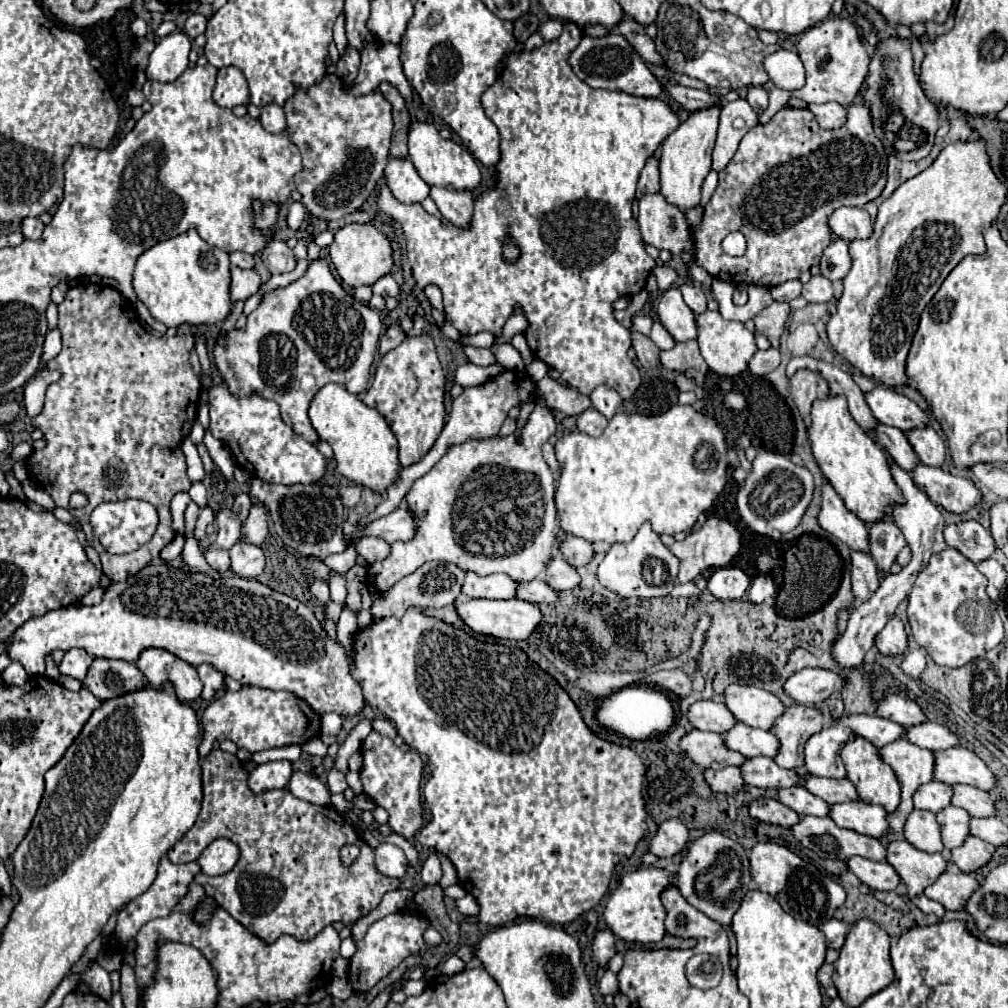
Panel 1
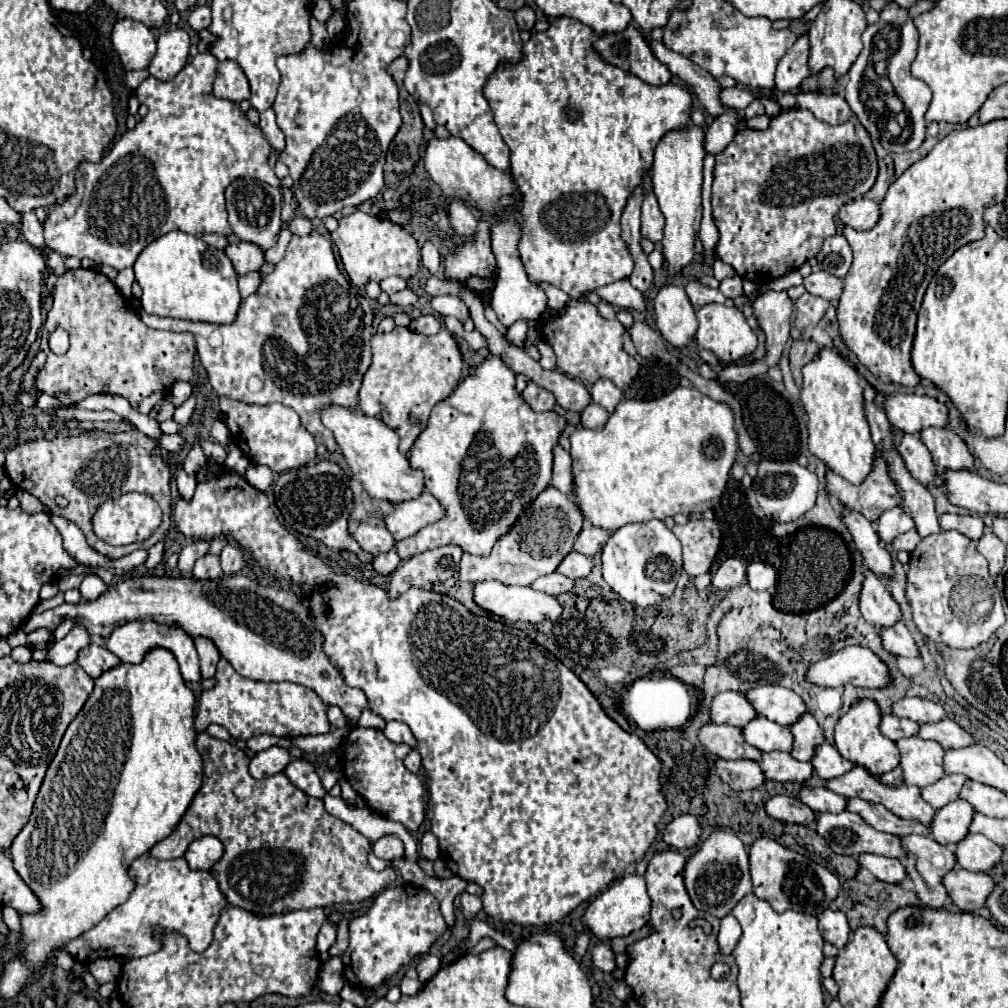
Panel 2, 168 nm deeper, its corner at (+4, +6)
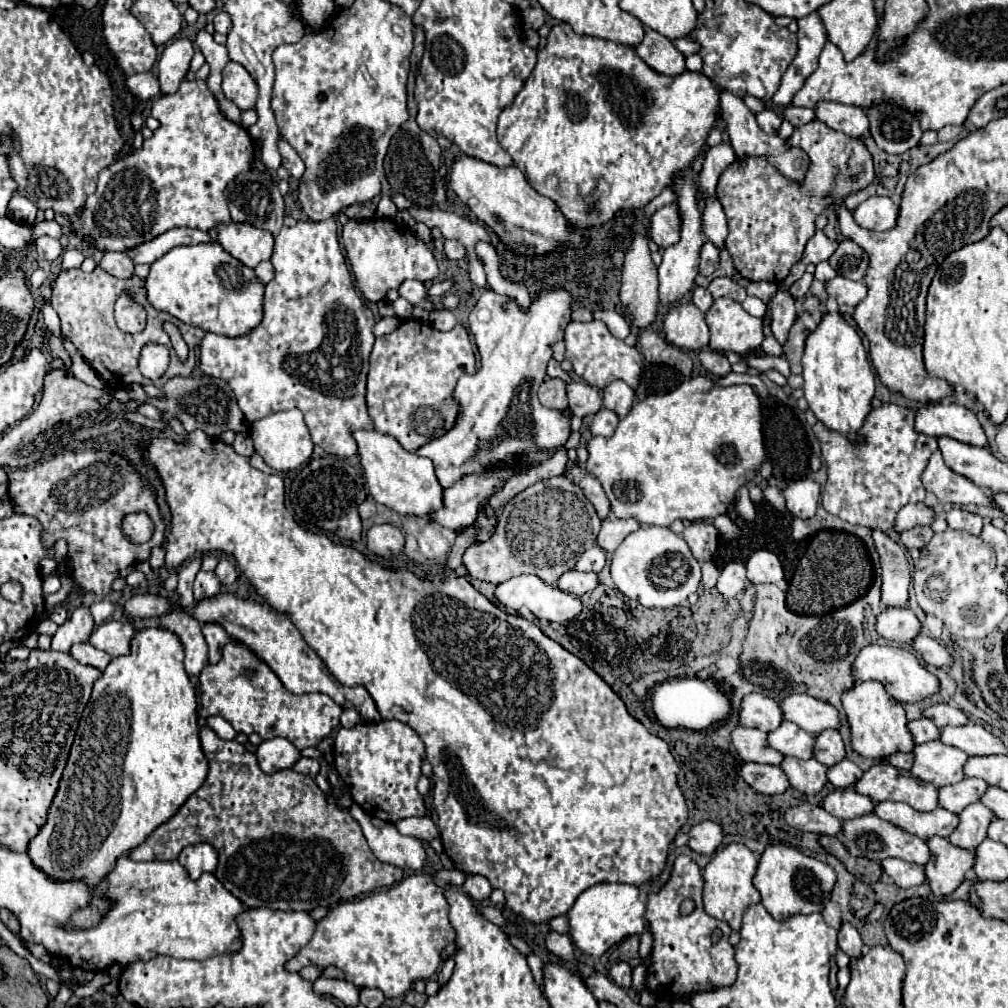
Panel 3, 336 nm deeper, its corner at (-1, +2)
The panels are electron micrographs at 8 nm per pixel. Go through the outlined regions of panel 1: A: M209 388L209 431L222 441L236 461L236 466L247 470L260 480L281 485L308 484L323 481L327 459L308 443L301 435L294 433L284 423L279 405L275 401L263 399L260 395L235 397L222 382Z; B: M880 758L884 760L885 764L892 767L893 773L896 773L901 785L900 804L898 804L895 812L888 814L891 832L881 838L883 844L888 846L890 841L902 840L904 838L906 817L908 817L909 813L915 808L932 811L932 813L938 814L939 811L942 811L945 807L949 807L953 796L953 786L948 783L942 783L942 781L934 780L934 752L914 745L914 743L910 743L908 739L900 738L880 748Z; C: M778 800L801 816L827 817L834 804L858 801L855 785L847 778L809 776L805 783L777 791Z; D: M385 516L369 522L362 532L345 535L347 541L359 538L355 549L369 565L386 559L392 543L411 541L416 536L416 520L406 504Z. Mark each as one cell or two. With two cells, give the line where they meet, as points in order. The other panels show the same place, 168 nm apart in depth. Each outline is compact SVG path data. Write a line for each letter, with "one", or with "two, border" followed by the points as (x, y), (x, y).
A: one
B: two, border (933, 780), (922, 784), (913, 793), (912, 804), (915, 807)
C: two, border (802, 785), (810, 792), (822, 798), (830, 806)
D: two, border (359, 538), (362, 535), (379, 536), (390, 544)

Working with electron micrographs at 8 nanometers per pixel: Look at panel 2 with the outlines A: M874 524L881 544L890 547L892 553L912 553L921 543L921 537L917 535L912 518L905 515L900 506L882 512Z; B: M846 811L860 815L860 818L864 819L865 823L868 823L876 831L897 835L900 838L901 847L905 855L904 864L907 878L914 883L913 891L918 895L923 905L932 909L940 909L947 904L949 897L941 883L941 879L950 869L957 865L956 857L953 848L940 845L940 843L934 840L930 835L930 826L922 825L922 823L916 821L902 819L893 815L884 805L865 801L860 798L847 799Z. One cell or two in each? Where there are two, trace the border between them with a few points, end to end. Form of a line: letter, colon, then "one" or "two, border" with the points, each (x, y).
A: two, border (914, 528), (910, 528), (900, 534), (890, 546)
B: two, border (929, 835), (911, 833), (898, 837)

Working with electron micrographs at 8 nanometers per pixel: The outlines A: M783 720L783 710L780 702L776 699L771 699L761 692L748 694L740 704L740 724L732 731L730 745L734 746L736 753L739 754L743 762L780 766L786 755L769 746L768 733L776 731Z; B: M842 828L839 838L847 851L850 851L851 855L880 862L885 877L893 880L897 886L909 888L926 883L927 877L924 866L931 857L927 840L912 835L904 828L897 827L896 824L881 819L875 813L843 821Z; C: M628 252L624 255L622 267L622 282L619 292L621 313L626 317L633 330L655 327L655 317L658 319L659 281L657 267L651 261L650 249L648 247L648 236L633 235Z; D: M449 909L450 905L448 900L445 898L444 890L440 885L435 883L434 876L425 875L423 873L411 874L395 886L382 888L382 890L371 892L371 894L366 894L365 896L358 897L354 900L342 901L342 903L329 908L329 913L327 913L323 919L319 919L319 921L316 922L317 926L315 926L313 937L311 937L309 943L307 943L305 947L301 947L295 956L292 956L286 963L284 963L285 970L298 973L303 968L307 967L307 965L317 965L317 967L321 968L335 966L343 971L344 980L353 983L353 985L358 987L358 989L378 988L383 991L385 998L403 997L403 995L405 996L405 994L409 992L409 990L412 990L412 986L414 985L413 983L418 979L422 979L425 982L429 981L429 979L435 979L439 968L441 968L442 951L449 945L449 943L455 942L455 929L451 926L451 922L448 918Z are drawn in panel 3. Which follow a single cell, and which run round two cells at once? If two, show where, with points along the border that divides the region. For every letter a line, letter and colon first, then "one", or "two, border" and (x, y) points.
A: two, border (739, 724), (763, 730), (767, 734)
B: two, border (880, 862), (887, 857), (898, 857), (923, 866)
C: one
D: one

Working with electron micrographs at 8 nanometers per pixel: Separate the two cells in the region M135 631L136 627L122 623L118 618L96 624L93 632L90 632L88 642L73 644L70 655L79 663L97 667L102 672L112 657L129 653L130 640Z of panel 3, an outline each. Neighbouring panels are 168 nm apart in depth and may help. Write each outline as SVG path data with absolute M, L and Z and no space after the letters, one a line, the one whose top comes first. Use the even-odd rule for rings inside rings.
M113 618L96 624L93 632L90 632L88 642L111 657L127 655L130 651L130 640L135 631L137 629L133 625Z
M89 642L73 644L70 647L70 655L79 661L79 663L97 667L101 672L107 668L107 665L109 665L112 659L105 651L96 649Z

